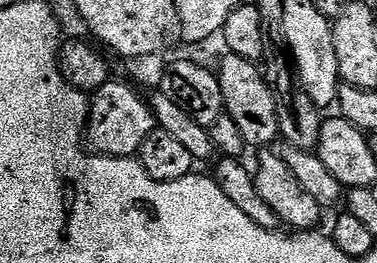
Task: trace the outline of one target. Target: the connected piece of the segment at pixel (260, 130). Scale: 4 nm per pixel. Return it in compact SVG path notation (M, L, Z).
M226 52L225 58L221 61L221 66L216 66L215 72L219 79L219 87L223 91L223 103L225 113L231 119L235 119L235 124L243 134L246 146L257 148L257 151L264 150L273 140L281 137L279 127L279 115L277 114L277 96L273 94L273 85L263 74L257 70L258 66L254 62L243 59L239 55Z

